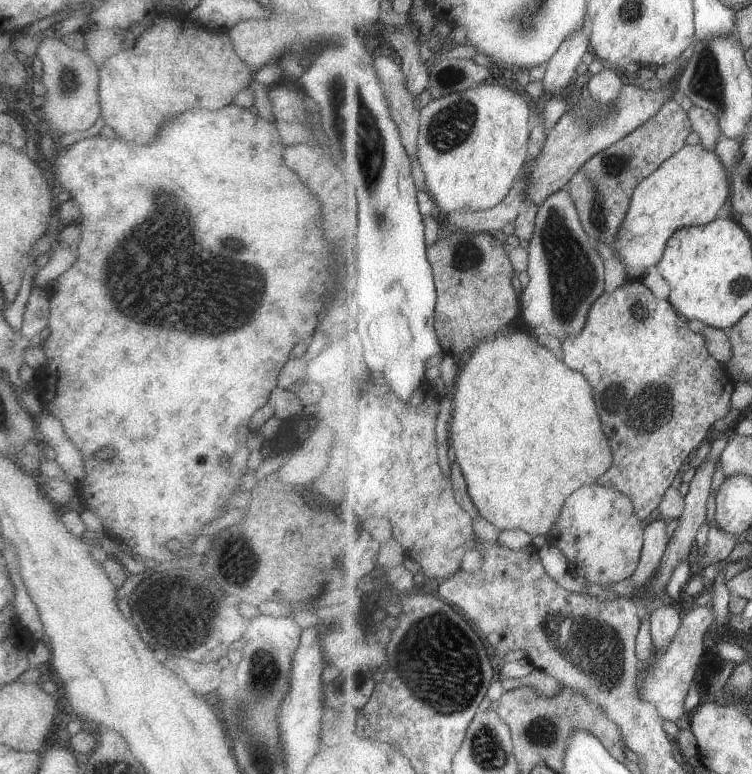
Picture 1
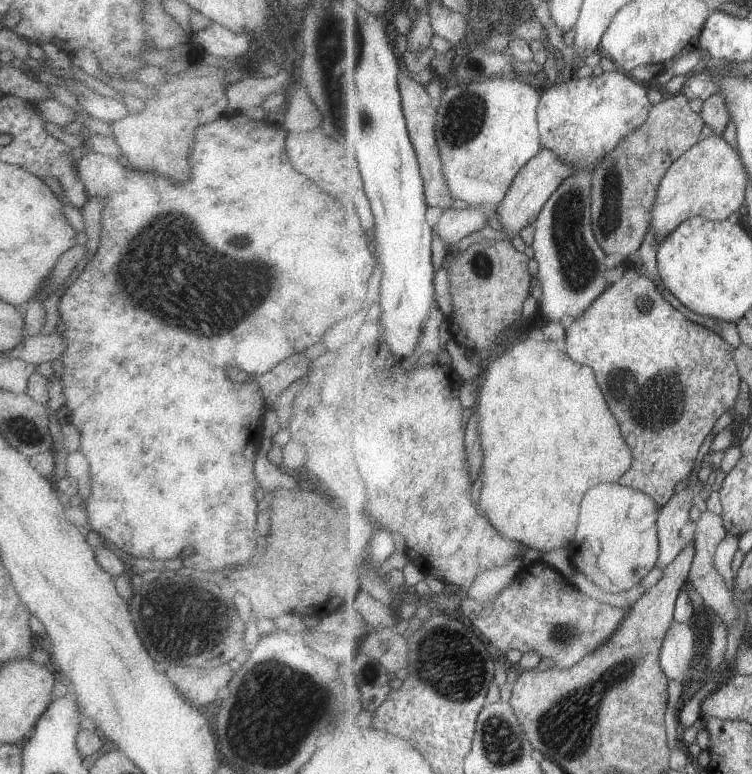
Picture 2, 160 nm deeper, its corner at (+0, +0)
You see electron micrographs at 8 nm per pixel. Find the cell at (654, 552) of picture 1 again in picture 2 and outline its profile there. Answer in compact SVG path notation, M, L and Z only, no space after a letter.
M689 485L682 491L678 490L669 499L669 502L662 506L658 518L658 537L660 538L660 557L656 567L665 568L670 565L684 550L696 539L697 523L689 520L689 510L693 508L693 488Z

